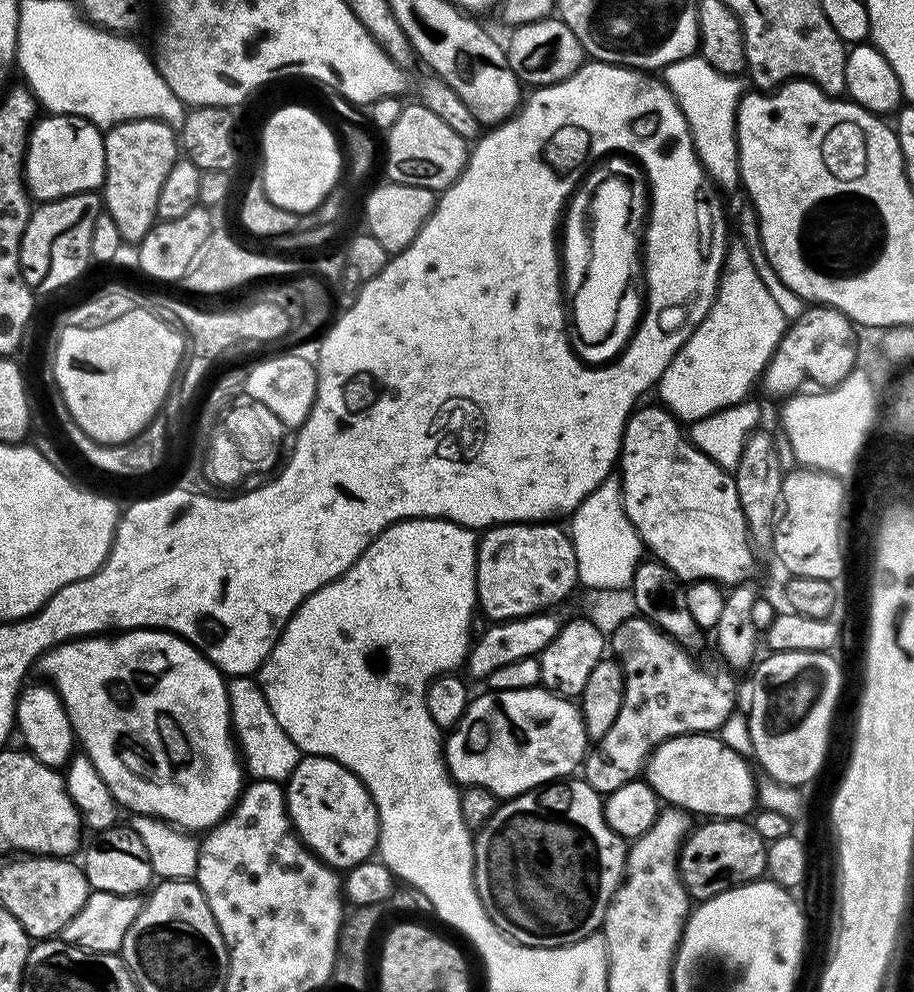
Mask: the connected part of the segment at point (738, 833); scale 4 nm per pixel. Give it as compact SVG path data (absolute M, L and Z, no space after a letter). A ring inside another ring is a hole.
M709 819L701 828L693 827L685 836L678 848L678 871L684 888L693 901L703 902L711 896L717 896L728 888L737 888L740 884L751 884L753 880L759 880L765 875L766 841L756 833L755 827L743 819L721 820Z

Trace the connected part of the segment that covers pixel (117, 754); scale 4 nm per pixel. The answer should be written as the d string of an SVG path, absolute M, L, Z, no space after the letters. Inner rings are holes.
M137 628L121 630L115 634L81 636L78 640L67 640L65 644L60 644L45 652L38 661L38 668L44 671L43 679L60 695L83 755L88 756L90 762L94 762L94 770L102 774L102 782L106 782L110 794L116 799L121 809L129 808L129 813L137 816L153 816L156 820L164 820L173 828L181 829L189 834L207 833L231 812L245 787L246 772L242 767L242 757L232 730L228 685L224 673L219 668L215 668L188 640L183 640L172 632L155 628Z

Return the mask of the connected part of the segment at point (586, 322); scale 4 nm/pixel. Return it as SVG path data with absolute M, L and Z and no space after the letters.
M626 158L598 160L598 166L594 166L594 170L587 170L575 192L568 195L568 203L561 213L556 246L560 250L569 248L576 252L576 260L580 263L580 280L565 279L558 290L558 298L566 302L563 318L566 336L570 336L570 346L574 346L578 354L586 356L586 366L602 362L614 366L614 362L622 358L622 350L628 348L628 342L632 342L632 324L640 318L646 318L642 314L642 300L652 296L646 290L646 282L638 276L636 264L649 262L650 208L642 206L642 198L650 194L648 176L642 170L642 162L632 166L632 162Z

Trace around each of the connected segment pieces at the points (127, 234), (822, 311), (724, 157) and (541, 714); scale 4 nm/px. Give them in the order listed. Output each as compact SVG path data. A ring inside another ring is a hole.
M126 120L122 124L113 124L104 132L104 183L102 185L102 204L106 214L114 218L114 226L118 226L121 241L139 245L142 238L157 223L156 207L158 194L166 182L166 174L178 159L178 132L171 124L162 124L158 120Z
M812 306L803 317L787 325L780 345L774 350L770 362L764 368L762 388L772 396L787 398L799 393L809 380L817 389L835 388L857 367L856 344L848 340L850 322L833 308ZM801 387L801 388L800 388Z
M693 54L662 69L664 85L678 102L708 179L717 189L737 187L740 184L738 166L738 142L736 141L736 108L746 91L746 84L740 76L727 76L699 54Z
M543 686L526 690L494 692L484 690L480 697L469 699L468 706L443 741L444 764L448 775L460 786L485 788L498 798L520 796L543 785L568 778L581 767L589 751L588 731L579 707L567 696L557 696Z

